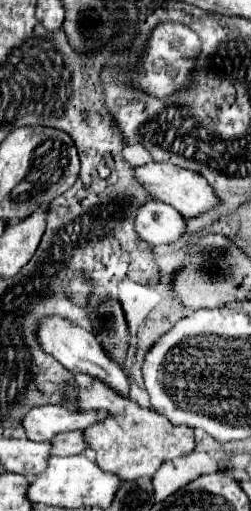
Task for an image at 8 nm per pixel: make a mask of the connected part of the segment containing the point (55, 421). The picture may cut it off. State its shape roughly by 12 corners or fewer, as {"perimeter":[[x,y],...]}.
{"perimeter":[[35,407],[23,419],[31,441],[51,441],[65,431],[107,419],[105,411]]}

